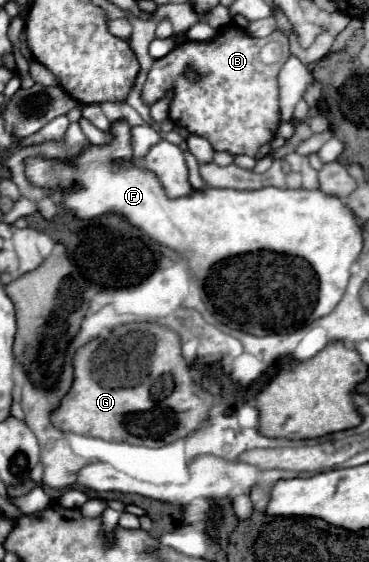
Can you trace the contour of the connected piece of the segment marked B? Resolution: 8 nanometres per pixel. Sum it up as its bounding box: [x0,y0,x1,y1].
[142,23,288,157]

